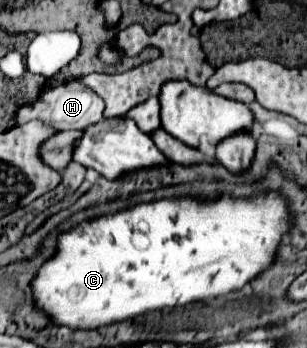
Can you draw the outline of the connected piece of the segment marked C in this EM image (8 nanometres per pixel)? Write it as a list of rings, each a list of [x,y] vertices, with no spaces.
[[[259,191],[257,199],[161,199],[141,203],[133,209],[99,217],[63,233],[55,257],[39,269],[33,281],[35,301],[55,323],[63,323],[71,329],[95,329],[113,321],[131,319],[149,309],[177,307],[231,293],[261,275],[275,261],[277,245],[289,227],[285,197],[277,193]]]

